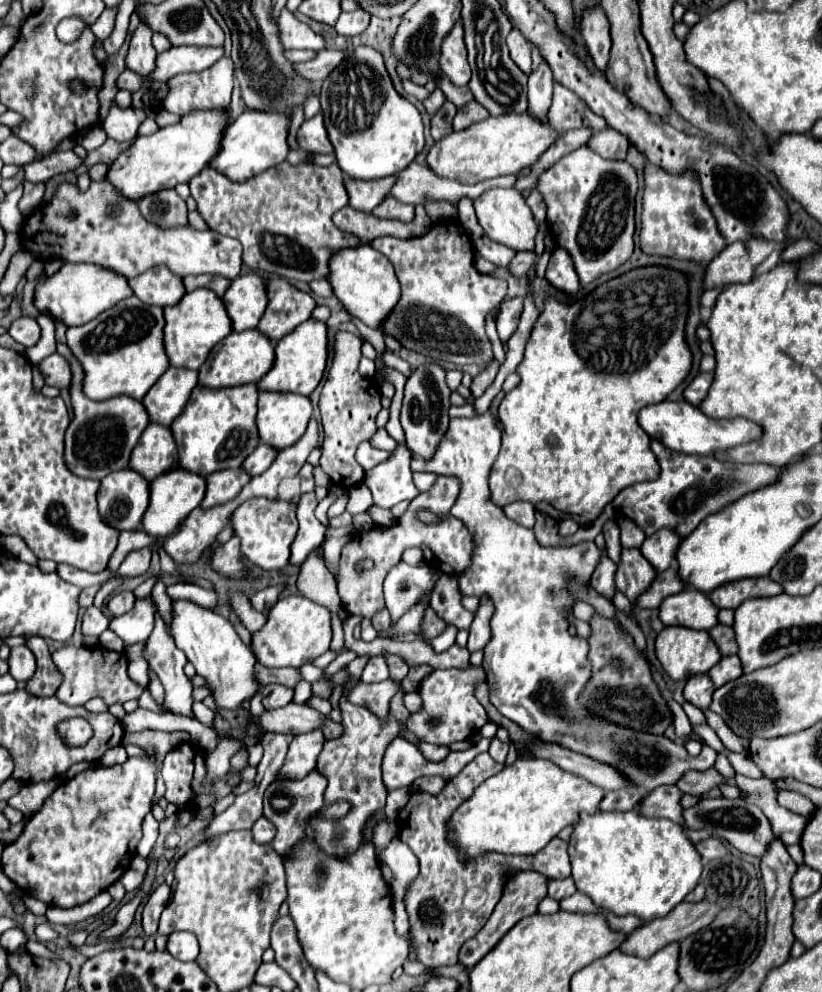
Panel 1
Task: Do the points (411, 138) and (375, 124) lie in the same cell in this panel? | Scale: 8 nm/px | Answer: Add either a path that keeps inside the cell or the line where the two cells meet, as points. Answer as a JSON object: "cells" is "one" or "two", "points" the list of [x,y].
{"cells":"one","points":[[394,127]]}

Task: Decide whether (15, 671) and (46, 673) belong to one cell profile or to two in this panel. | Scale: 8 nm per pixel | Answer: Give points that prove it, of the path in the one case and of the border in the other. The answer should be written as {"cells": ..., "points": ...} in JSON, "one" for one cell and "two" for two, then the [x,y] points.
{"cells":"two","points":[[25,645],[32,650],[32,653],[35,655],[37,661],[36,672],[34,673],[34,675],[32,675],[32,678],[27,682]]}

